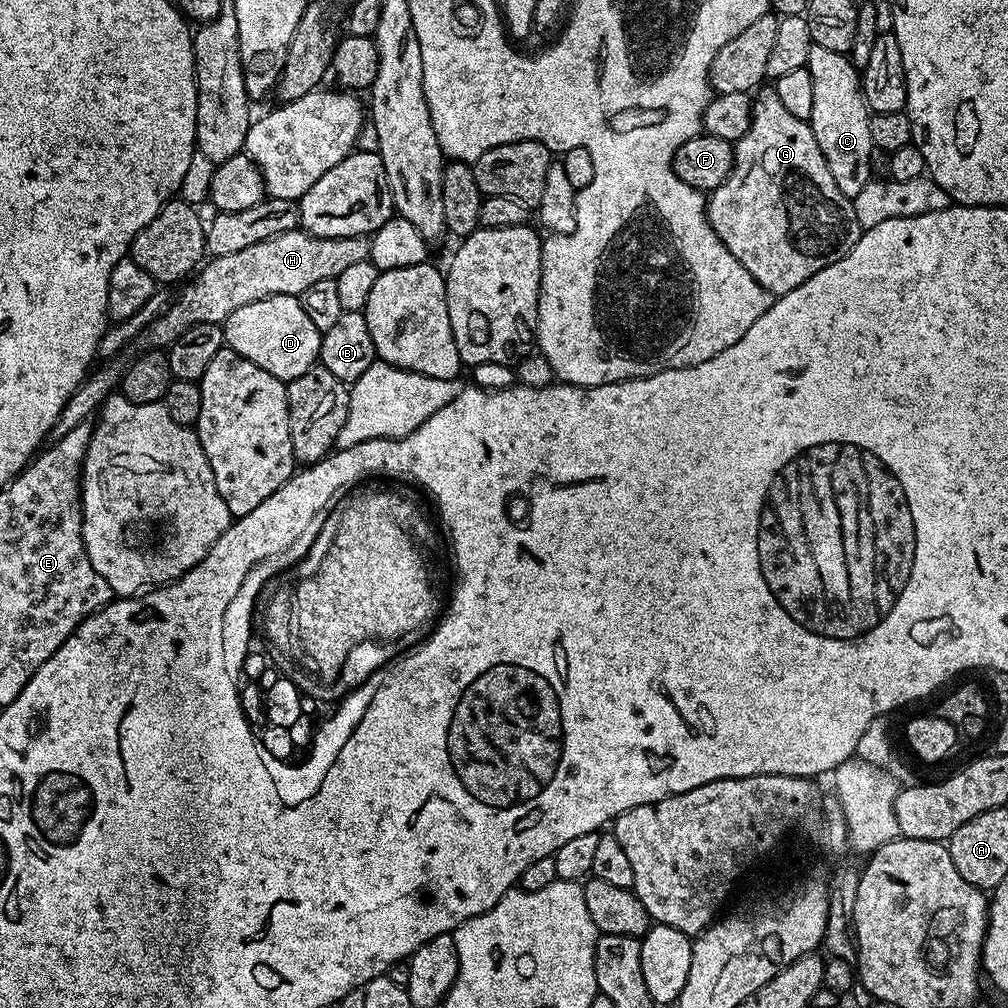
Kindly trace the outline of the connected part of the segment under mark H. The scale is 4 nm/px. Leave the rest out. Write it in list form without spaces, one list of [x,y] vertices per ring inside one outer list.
[[[297,230],[278,234],[274,238],[266,238],[266,242],[257,242],[254,246],[245,246],[244,249],[237,250],[235,254],[213,256],[183,285],[185,288],[181,290],[180,297],[173,304],[171,301],[148,327],[143,328],[136,335],[135,347],[138,346],[137,349],[140,350],[166,350],[183,332],[190,330],[190,326],[198,326],[202,322],[223,325],[224,320],[230,318],[234,310],[238,310],[238,306],[250,306],[250,302],[258,302],[262,298],[271,296],[300,297],[309,286],[314,286],[314,282],[336,281],[338,274],[342,274],[342,270],[347,270],[349,266],[367,260],[369,254],[368,236],[318,238],[311,236],[309,232]]]

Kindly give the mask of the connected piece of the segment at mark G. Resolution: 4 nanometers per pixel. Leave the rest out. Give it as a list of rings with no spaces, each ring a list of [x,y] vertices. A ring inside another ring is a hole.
[[[772,86],[761,87],[755,93],[750,130],[734,144],[732,173],[722,186],[712,189],[706,207],[712,229],[722,238],[726,250],[730,250],[730,254],[750,270],[750,278],[757,280],[773,297],[790,294],[790,290],[814,278],[818,270],[826,270],[826,266],[846,258],[860,241],[862,231],[851,199],[838,190],[830,166],[826,166],[826,158],[822,158],[822,150],[818,150],[811,123],[789,114]]]

